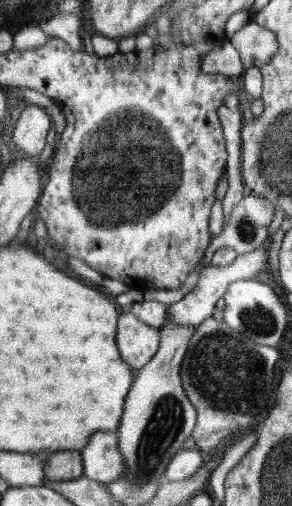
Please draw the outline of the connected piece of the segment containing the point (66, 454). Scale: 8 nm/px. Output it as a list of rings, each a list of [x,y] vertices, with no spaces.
[[[57,451],[43,461],[43,475],[51,483],[73,481],[83,475],[83,459],[77,451]]]

